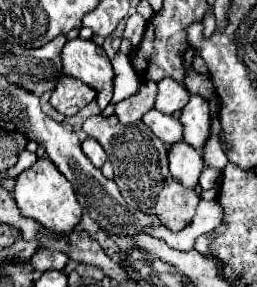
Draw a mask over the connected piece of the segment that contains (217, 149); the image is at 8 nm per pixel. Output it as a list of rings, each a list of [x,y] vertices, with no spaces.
[[[213,119],[213,121],[211,121],[211,137],[209,137],[209,141],[207,141],[205,149],[203,149],[205,165],[207,165],[207,167],[215,167],[215,169],[223,169],[223,167],[229,163],[227,155],[225,155],[223,149],[221,149],[219,137],[217,137],[219,129],[221,129],[219,119]]]

